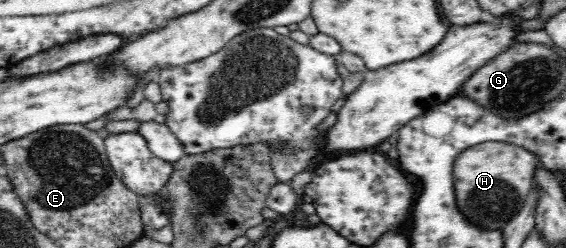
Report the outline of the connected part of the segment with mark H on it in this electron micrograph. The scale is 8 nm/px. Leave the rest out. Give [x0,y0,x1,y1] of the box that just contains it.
[454,143,538,231]

